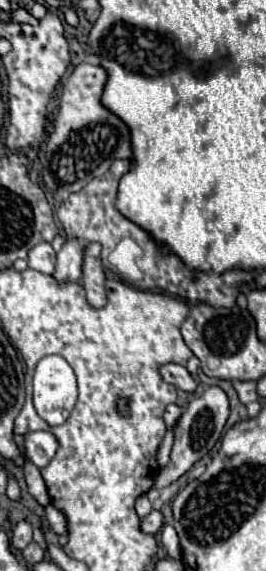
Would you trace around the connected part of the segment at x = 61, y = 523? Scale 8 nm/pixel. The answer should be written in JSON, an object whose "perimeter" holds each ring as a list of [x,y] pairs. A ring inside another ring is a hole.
{"perimeter":[[[54,505],[45,507],[45,516],[49,522],[50,528],[57,535],[62,535],[67,532],[67,519],[61,511],[58,511],[58,509],[54,507]]]}

